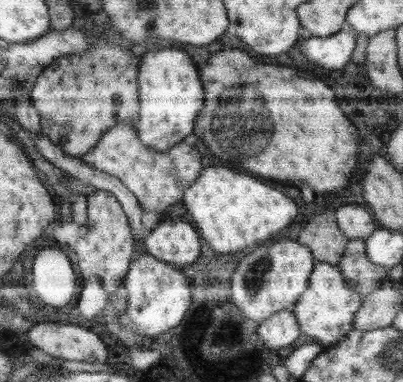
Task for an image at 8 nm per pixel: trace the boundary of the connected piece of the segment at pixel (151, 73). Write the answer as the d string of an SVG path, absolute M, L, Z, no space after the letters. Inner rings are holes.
M173 45L173 49L163 49L163 51L151 51L145 57L141 58L141 64L138 66L138 85L139 85L139 103L141 103L139 113L139 121L134 124L134 129L140 142L157 151L167 151L173 145L181 143L187 135L191 135L193 127L195 127L195 117L199 115L199 111L203 109L203 84L199 81L199 73L197 67L193 65L191 55L187 55L187 51L191 49L177 49L177 45Z

